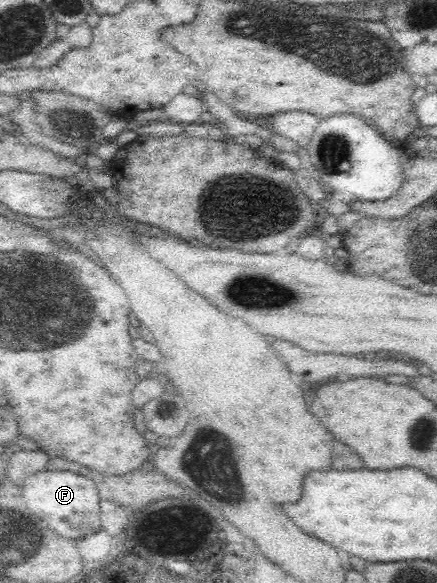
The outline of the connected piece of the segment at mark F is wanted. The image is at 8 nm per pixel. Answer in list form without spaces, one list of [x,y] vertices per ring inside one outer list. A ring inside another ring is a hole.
[[[39,471],[29,475],[23,485],[23,501],[33,507],[37,515],[59,535],[67,539],[79,539],[89,531],[99,531],[99,493],[91,479],[75,475],[71,471]]]

